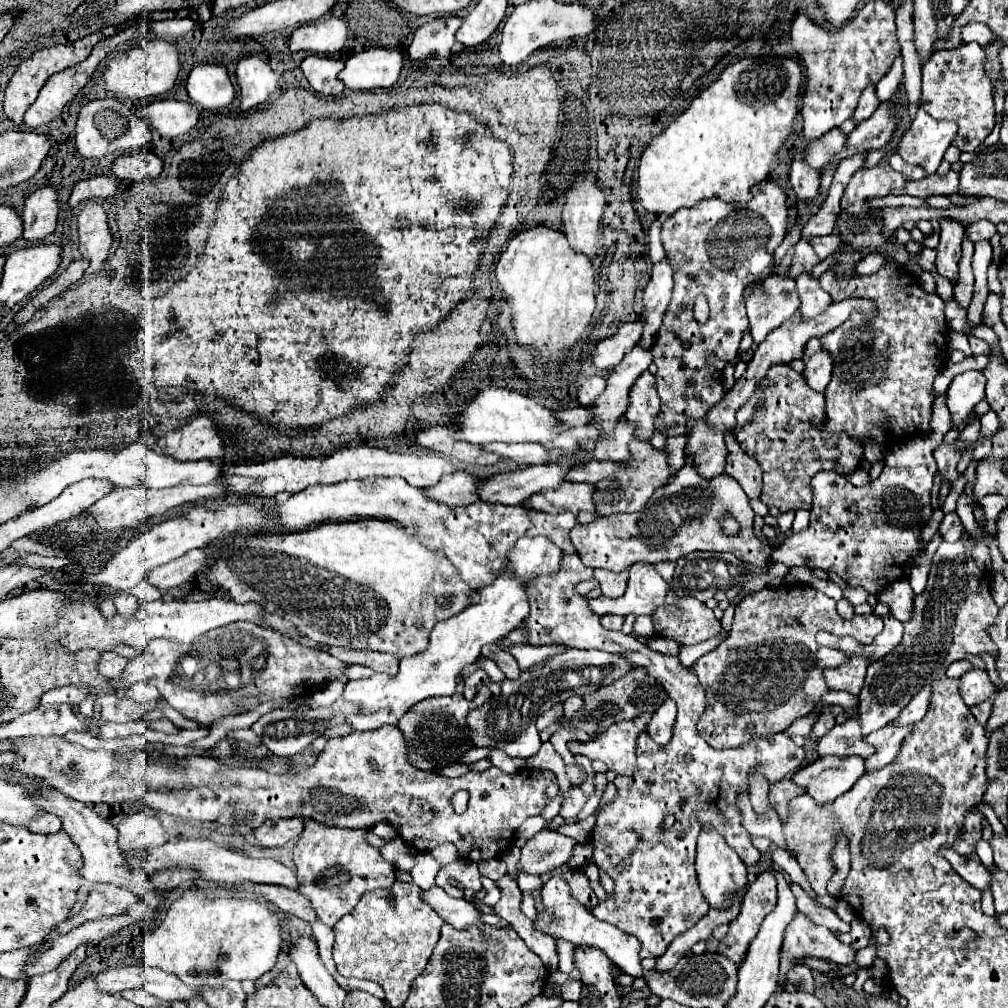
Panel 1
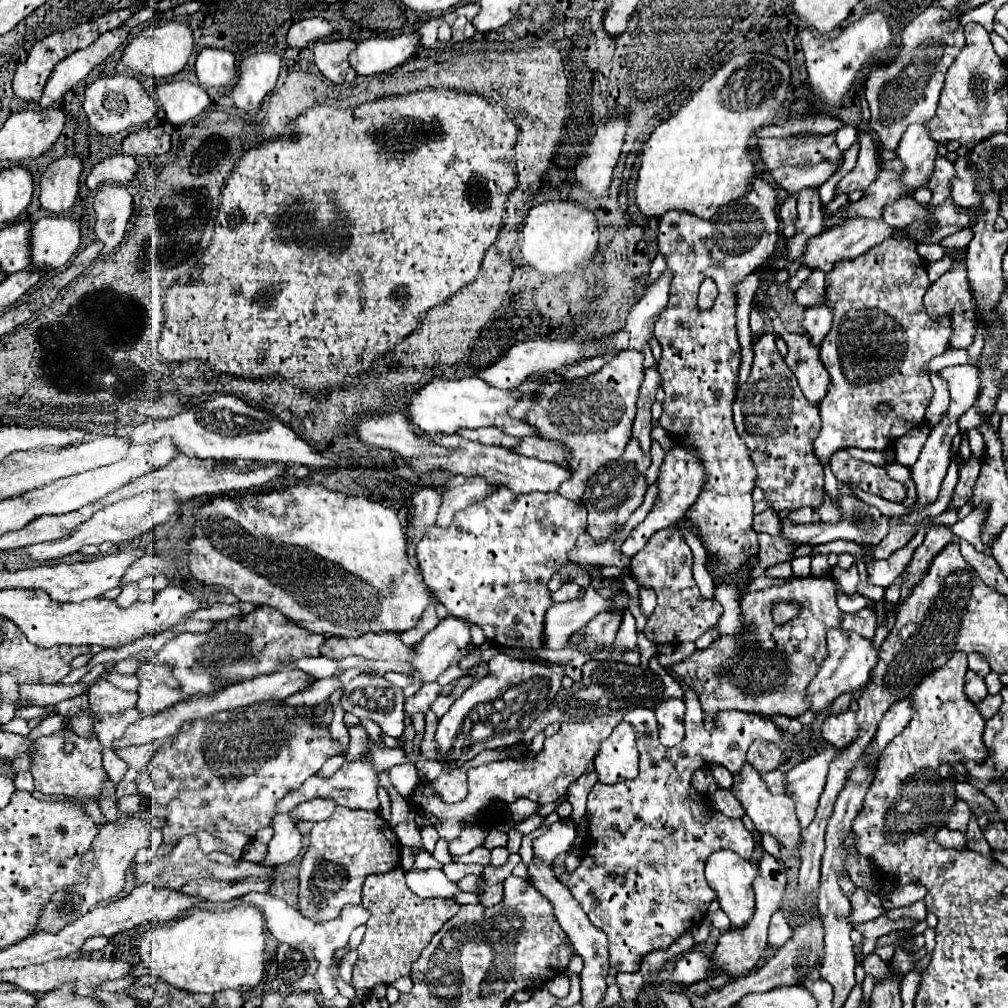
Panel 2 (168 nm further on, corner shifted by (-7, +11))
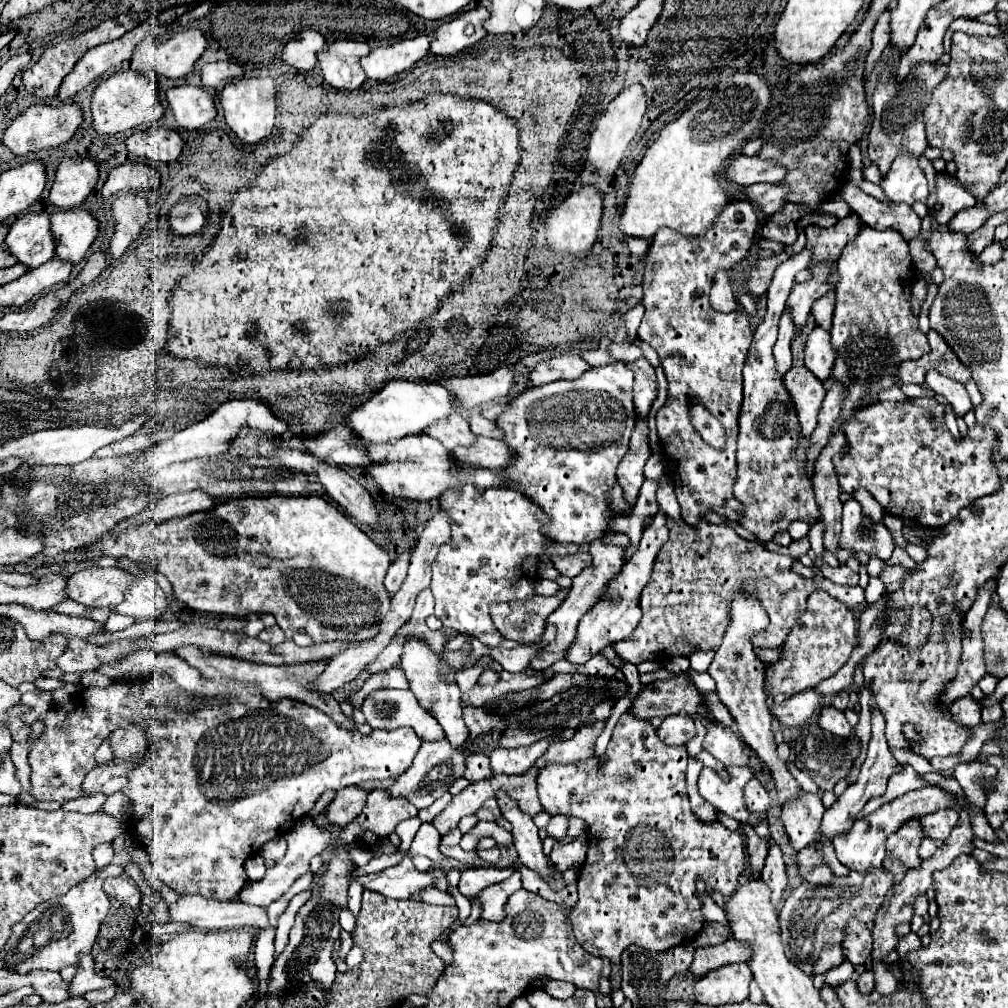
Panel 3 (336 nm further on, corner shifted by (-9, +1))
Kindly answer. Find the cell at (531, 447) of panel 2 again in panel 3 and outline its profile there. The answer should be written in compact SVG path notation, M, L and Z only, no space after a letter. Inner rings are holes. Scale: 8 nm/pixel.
M478 437L472 447L456 447L452 449L456 459L464 459L464 463L478 463L478 467L506 467L512 461L512 451L500 439Z

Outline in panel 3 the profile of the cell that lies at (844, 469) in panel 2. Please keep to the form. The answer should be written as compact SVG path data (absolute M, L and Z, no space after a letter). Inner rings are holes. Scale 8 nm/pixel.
M920 397L910 399L908 403L872 403L872 407L860 409L860 415L852 415L852 419L844 423L844 435L848 439L848 455L836 455L836 459L832 459L842 491L852 493L854 489L864 487L890 515L896 515L904 521L908 519L930 529L944 527L946 523L956 519L962 507L970 505L978 497L998 491L1000 487L1000 475L996 465L992 463L992 451L996 451L996 431L992 431L992 427L988 425L976 423L968 429L968 435L960 439L952 437L944 423L944 407L934 399Z

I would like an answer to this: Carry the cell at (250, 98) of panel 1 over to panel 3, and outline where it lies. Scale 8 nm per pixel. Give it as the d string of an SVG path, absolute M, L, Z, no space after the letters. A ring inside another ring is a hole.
M252 77L252 79L240 79L236 83L230 83L220 93L220 103L224 109L224 119L230 127L230 131L240 139L244 145L254 145L268 137L274 127L274 115L276 115L276 85L270 77Z

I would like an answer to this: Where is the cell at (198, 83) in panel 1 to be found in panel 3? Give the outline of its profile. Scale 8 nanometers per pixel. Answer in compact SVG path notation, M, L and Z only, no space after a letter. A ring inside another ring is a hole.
M216 61L202 67L202 85L210 91L220 91L226 83L240 79L242 75L244 75L244 69L238 63Z

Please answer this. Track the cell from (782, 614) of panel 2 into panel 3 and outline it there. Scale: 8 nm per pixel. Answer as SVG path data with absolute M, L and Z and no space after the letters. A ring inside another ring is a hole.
M668 517L668 531L670 537L662 545L652 577L640 595L642 619L628 639L612 643L616 655L626 663L664 663L668 655L690 655L696 649L720 647L720 639L728 627L728 599L732 599L732 591L740 583L748 591L756 591L770 617L768 629L756 635L756 647L780 647L806 610L806 599L812 591L828 591L848 607L864 603L862 587L836 585L830 579L804 579L792 569L792 557L772 553L756 541L746 541L726 525L704 523L700 531L692 531L684 519L676 521Z

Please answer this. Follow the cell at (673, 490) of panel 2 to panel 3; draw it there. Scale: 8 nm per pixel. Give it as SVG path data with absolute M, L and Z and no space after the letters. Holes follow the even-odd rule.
M660 511L660 513L656 513L654 523L644 531L642 541L638 545L638 551L624 563L624 569L620 571L620 575L606 589L606 601L602 605L592 607L584 615L584 619L580 619L578 631L576 631L576 639L570 643L568 651L564 653L566 661L570 661L574 665L582 665L590 657L594 657L600 649L604 649L604 647L608 647L608 645L612 645L616 641L626 639L636 629L636 625L640 623L640 617L642 617L640 607L638 607L638 599L640 599L640 593L644 589L644 583L648 583L648 579L650 579L654 559L656 559L660 547L666 543L666 539L668 539L666 517Z

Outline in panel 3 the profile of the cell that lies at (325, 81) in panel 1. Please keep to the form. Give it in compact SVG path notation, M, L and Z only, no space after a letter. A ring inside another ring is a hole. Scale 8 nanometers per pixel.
M340 39L318 53L318 63L324 79L334 89L358 89L366 81L360 59L370 53L368 43Z

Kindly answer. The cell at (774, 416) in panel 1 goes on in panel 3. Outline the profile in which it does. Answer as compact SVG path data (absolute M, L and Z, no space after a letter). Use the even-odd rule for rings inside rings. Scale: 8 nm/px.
M802 249L784 261L768 287L766 299L768 309L762 323L754 331L754 341L744 363L744 403L740 411L740 433L738 433L738 479L734 483L734 499L742 503L740 525L750 531L758 541L766 543L778 531L786 531L788 525L796 519L806 523L818 521L818 505L814 499L812 483L804 475L806 467L806 449L808 439L800 437L800 427L796 421L796 411L792 397L788 395L782 379L776 373L776 363L772 347L778 335L778 321L784 311L786 299L794 285L798 271L808 267L812 259L810 249ZM800 441L800 449L792 455L792 445Z

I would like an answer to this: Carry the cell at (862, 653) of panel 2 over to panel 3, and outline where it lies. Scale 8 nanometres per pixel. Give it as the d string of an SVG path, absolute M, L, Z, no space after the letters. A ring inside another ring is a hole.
M802 691L800 695L792 695L792 699L786 699L780 705L774 703L770 707L770 713L778 719L780 725L798 727L804 725L814 715L820 703L822 703L822 695L814 691Z

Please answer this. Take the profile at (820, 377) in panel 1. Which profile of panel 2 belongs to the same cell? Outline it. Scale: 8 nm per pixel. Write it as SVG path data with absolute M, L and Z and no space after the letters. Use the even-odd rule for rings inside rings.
M766 309L766 313L772 319L774 325L774 333L782 335L784 341L788 343L788 355L786 355L786 363L792 369L792 373L798 379L798 385L802 389L802 393L806 395L806 399L814 405L818 405L822 401L822 397L826 395L826 389L830 385L830 375L826 373L820 357L818 357L818 349L820 345L814 345L808 337L808 333L788 333L776 311Z

